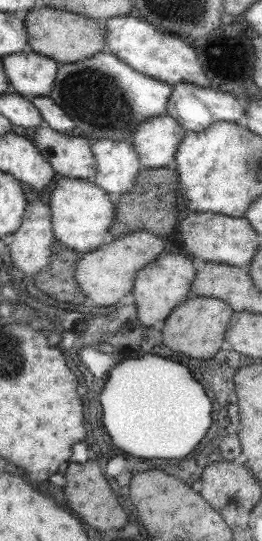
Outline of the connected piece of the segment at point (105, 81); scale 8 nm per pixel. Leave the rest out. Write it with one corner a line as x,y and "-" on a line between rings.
102,50
92,57
73,63
58,64
48,98
54,101
74,126
88,138
126,140
136,124
148,116
166,115
171,85
143,76
130,66

